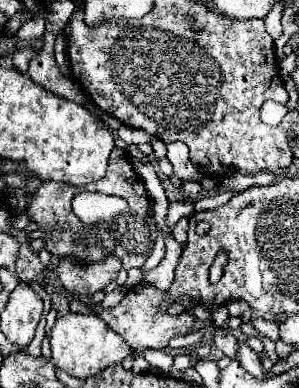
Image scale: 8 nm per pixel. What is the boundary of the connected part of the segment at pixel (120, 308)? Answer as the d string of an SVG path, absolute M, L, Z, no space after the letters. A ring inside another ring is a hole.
M140 283L140 285L132 287L116 307L106 309L100 303L98 305L92 303L90 309L100 319L104 319L110 325L110 329L114 329L126 341L126 345L130 345L132 351L138 351L138 349L166 349L168 341L172 337L186 335L186 333L192 331L194 319L192 319L192 313L188 313L188 311L184 311L178 317L172 317L172 315L160 311L158 305L162 303L162 297L164 297L164 293L160 289L154 289L148 283Z

